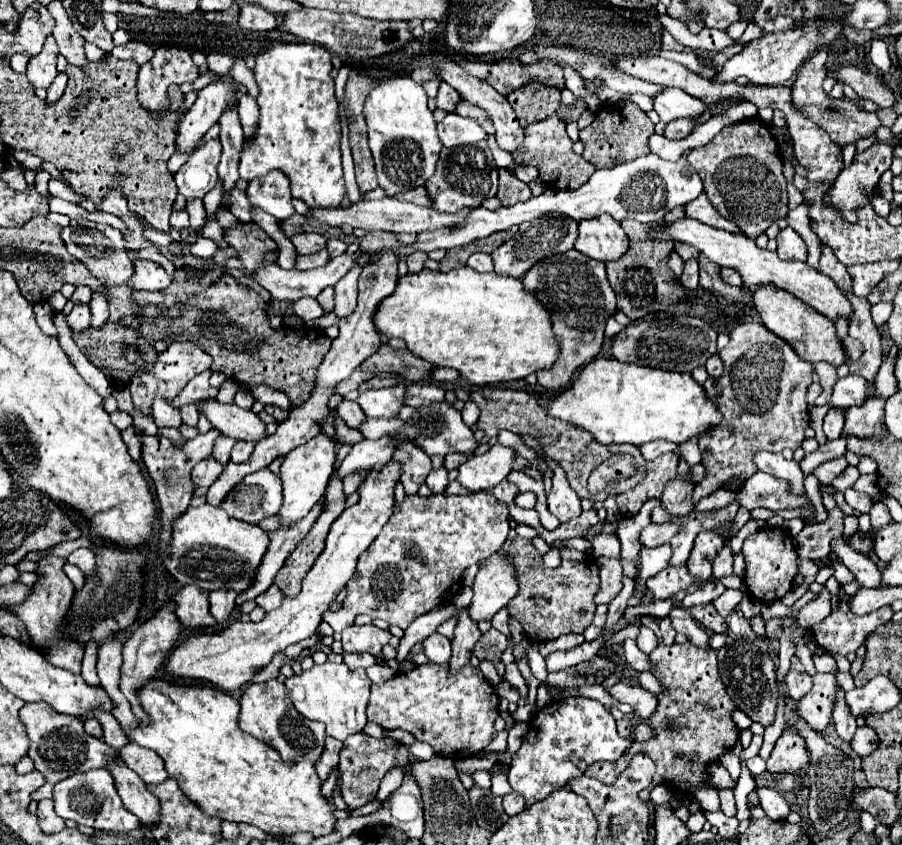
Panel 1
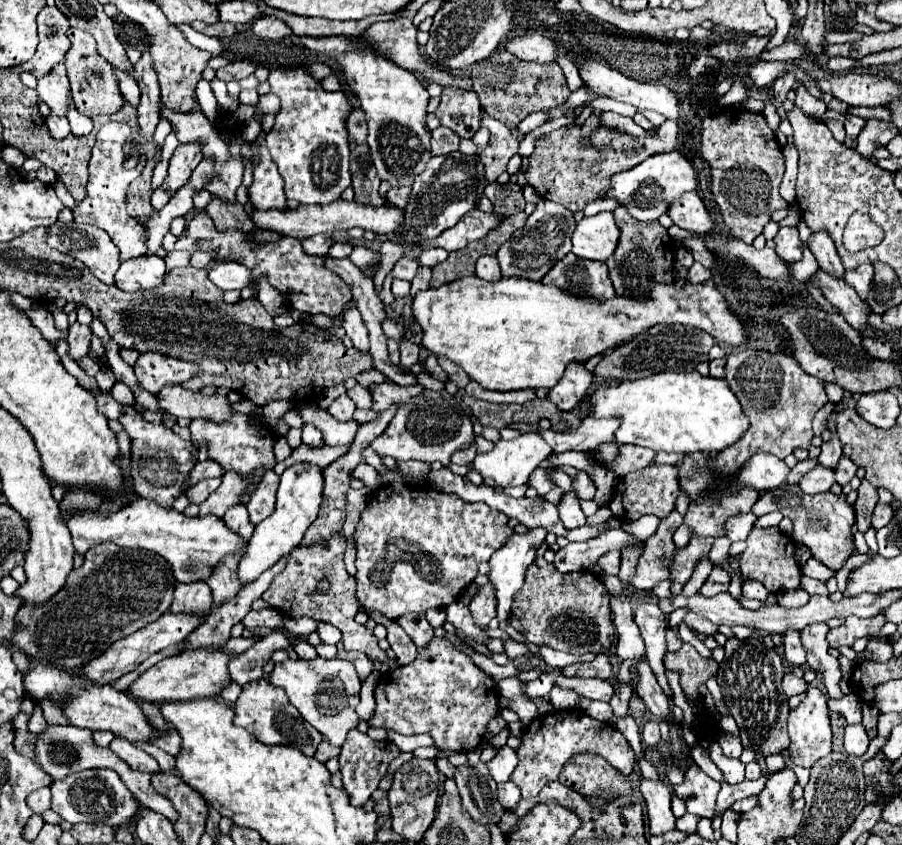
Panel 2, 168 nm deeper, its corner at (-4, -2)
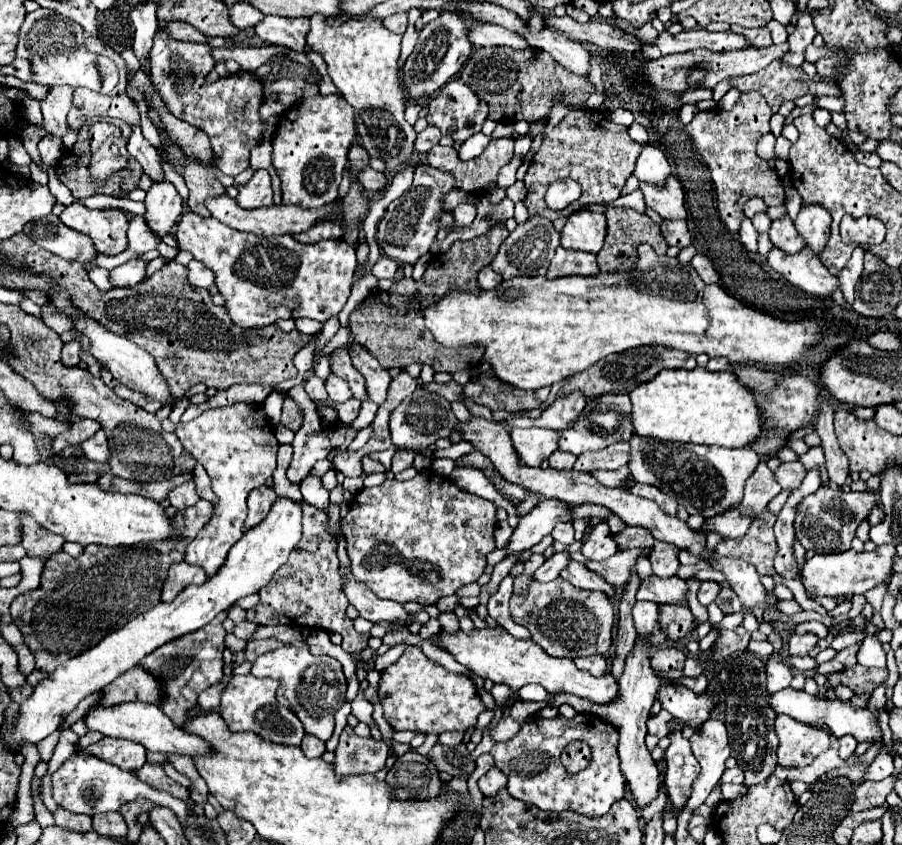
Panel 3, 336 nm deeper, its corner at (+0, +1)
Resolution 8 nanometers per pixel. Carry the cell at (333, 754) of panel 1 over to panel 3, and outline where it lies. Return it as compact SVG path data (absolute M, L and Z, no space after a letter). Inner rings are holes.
M305 735L303 737L303 743L301 743L301 749L307 757L321 757L325 753L325 743L319 741L317 737L311 737L311 735Z

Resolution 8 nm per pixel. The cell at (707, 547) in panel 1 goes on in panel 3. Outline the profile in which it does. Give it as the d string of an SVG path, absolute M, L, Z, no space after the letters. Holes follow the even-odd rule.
M655 541L653 549L651 549L651 557L649 557L649 561L653 565L653 573L657 577L661 577L661 579L673 577L679 571L679 567L681 567L681 563L677 559L679 551L681 549L675 547L675 545L667 545L663 541Z

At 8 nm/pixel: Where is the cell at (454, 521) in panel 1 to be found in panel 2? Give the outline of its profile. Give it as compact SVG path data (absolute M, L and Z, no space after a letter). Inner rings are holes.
M397 480L371 492L365 510L355 526L357 542L357 598L365 608L375 608L389 620L401 614L415 612L425 614L429 608L447 608L455 602L465 586L469 586L479 574L479 564L487 562L495 550L499 550L511 536L509 518L489 508L483 502L465 502L455 494L445 494L431 484L409 484Z

